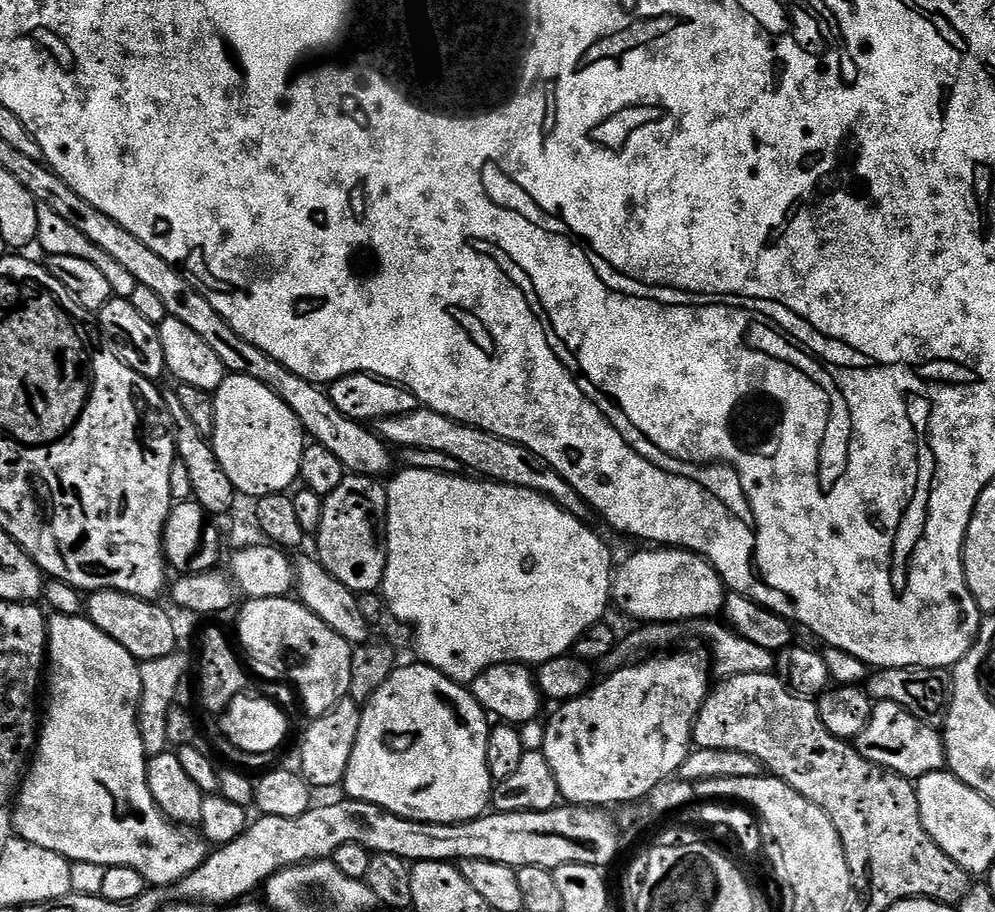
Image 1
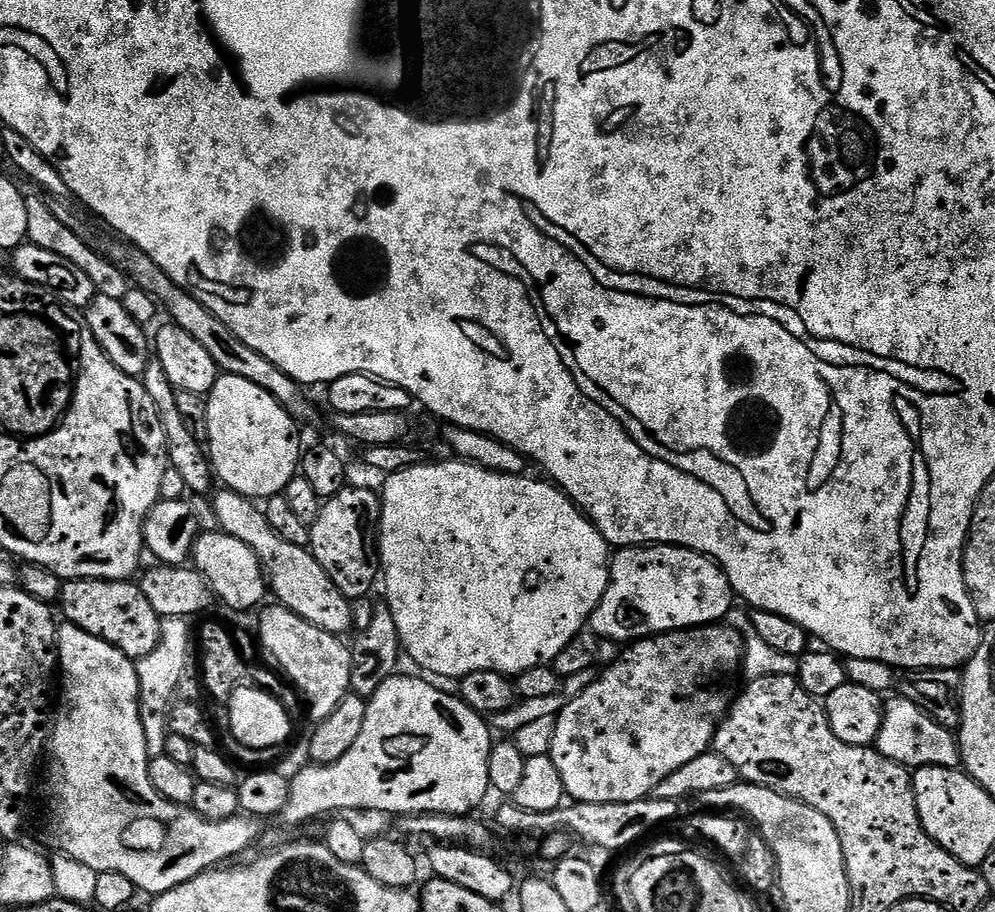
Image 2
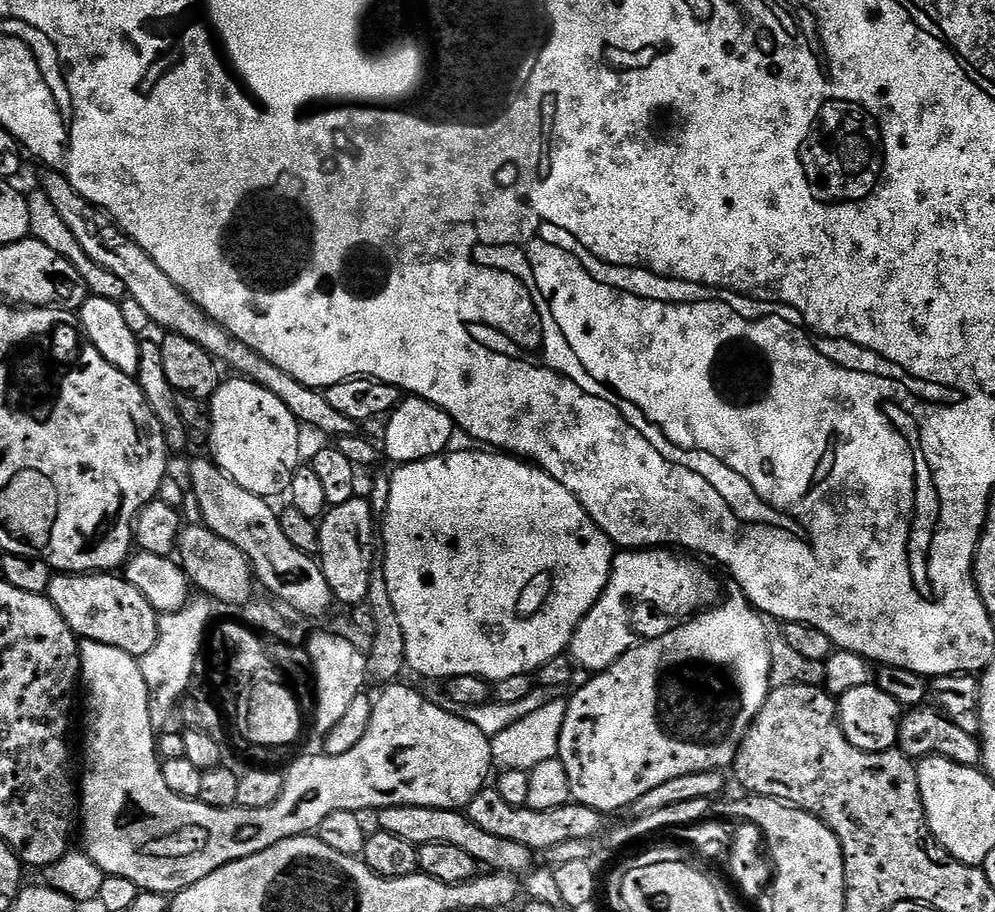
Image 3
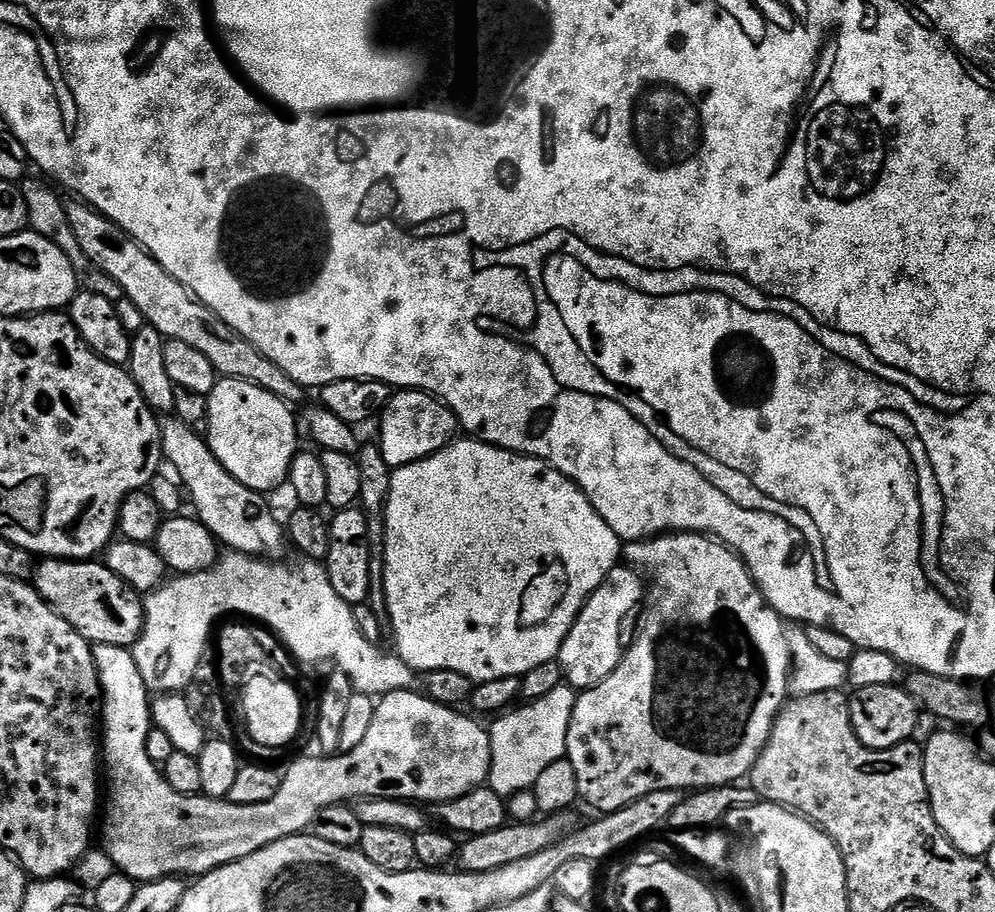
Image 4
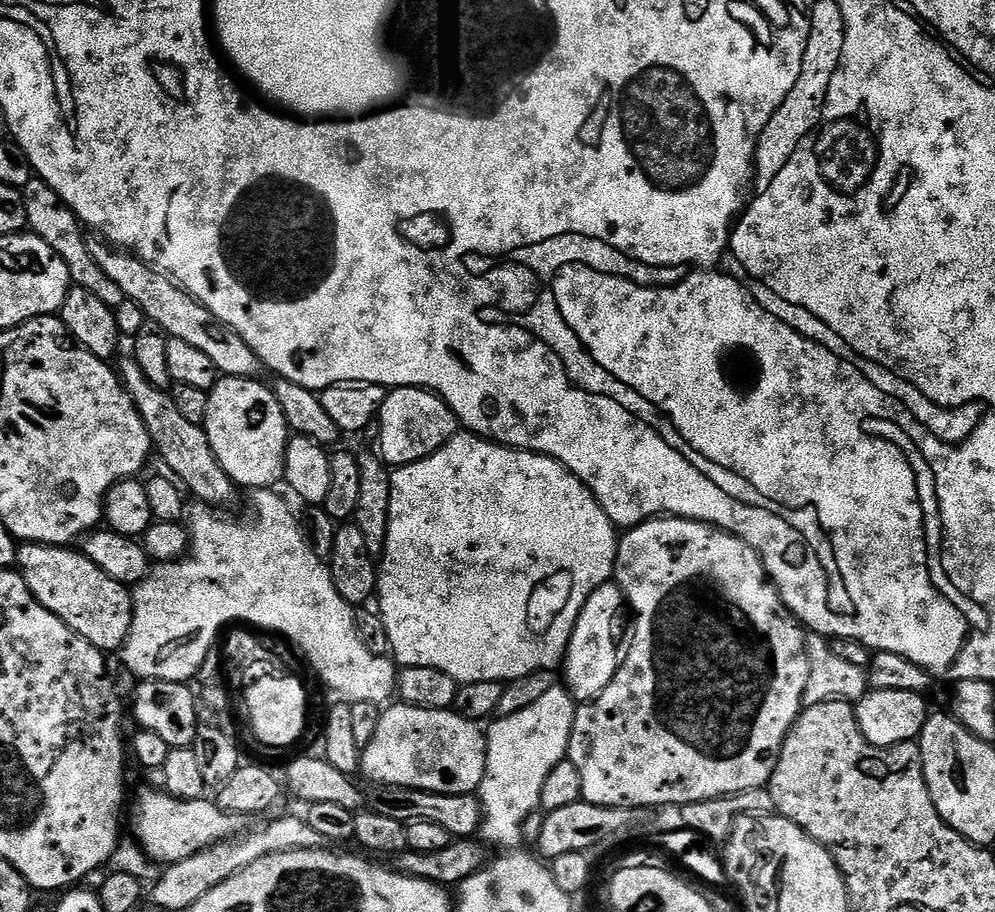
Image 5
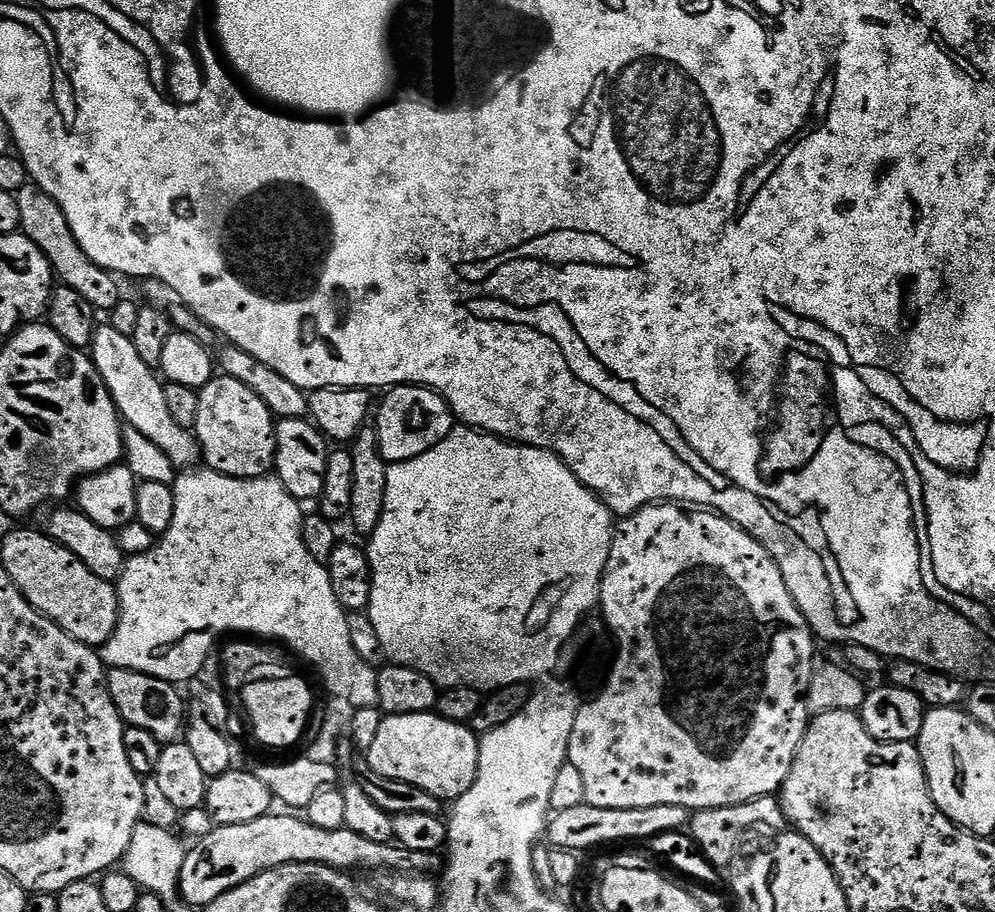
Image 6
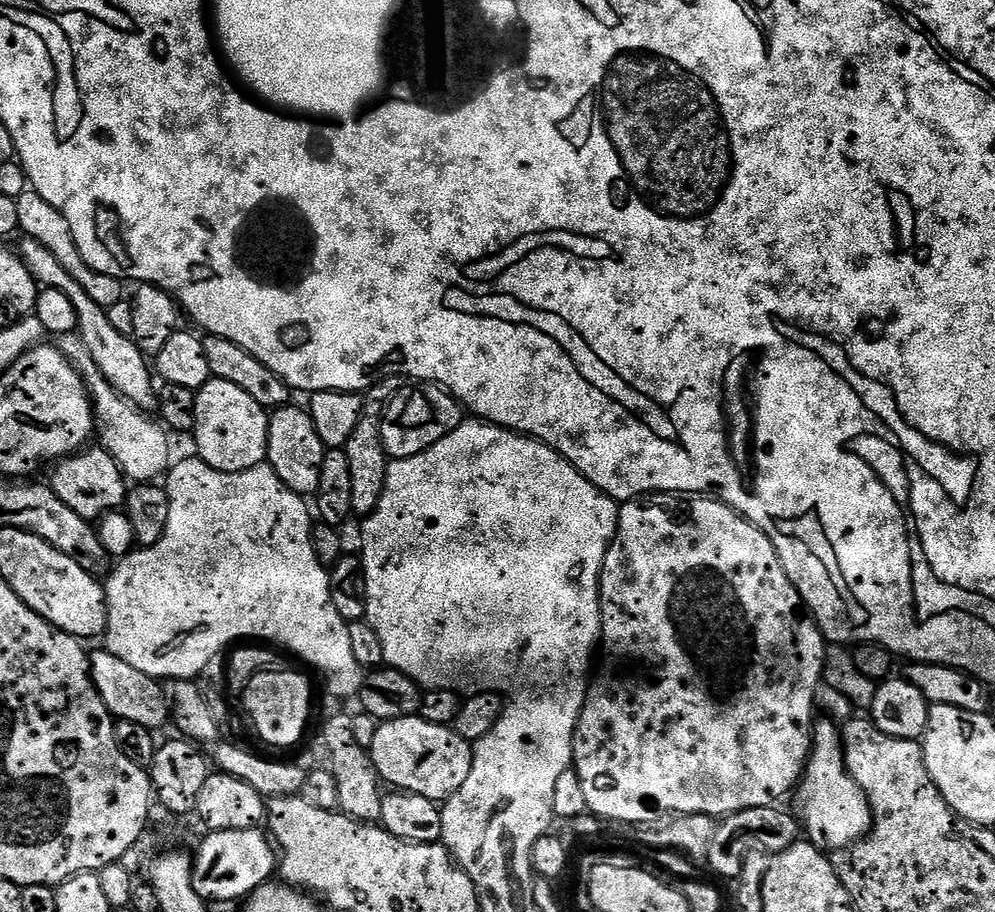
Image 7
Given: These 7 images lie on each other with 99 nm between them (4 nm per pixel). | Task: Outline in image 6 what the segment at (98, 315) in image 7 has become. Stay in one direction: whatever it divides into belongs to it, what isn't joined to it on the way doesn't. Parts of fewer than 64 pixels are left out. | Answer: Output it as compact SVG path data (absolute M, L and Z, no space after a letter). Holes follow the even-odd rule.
M101 323L92 336L90 355L98 374L102 374L102 382L106 382L110 390L114 406L120 411L121 421L128 428L138 430L138 434L154 442L154 446L160 448L163 459L169 465L177 464L177 469L180 470L191 469L195 465L192 463L199 461L202 456L200 441L191 431L174 422L166 407L165 381L157 375L153 365L142 362L132 337L114 330L111 323Z

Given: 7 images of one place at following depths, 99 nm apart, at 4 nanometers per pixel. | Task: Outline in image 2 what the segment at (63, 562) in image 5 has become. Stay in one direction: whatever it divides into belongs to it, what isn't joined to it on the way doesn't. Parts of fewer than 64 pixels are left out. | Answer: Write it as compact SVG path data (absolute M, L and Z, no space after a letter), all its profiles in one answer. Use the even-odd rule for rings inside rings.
M69 580L61 587L59 607L64 607L67 623L110 642L129 658L148 656L160 645L160 621L154 606L146 602L139 583L127 580Z

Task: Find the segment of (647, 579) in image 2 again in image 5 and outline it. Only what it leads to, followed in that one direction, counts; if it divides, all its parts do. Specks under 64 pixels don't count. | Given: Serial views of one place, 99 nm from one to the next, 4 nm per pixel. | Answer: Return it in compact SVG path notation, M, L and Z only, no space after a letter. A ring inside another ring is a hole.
M608 581L594 590L582 606L578 621L575 622L562 661L562 682L575 703L594 700L610 684L619 668L620 656L614 653L614 646L610 640L610 620L618 608L619 591L620 588L613 581Z

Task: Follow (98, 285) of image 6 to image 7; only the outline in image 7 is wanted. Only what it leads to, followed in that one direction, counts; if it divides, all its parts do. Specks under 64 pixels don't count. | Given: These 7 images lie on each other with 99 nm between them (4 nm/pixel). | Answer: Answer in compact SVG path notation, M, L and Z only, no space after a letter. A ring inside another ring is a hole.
M31 190L23 192L16 199L16 205L20 232L24 236L34 238L34 242L42 242L42 246L46 246L46 250L50 250L50 254L54 254L54 258L58 258L58 262L70 273L70 278L74 278L74 282L78 282L78 286L82 286L82 290L90 294L93 302L98 302L98 306L103 308L109 308L125 300L125 281L114 278L110 274L102 274L90 267L86 258L82 258L82 250L78 250L78 242L74 242L74 234L70 234L70 222L66 222L63 214L54 210L54 206L50 206L50 202L42 198L42 194Z

